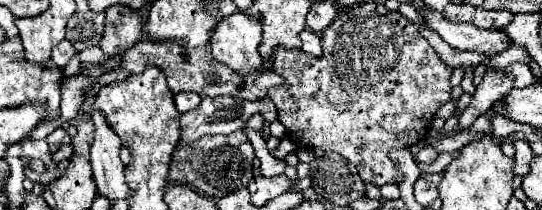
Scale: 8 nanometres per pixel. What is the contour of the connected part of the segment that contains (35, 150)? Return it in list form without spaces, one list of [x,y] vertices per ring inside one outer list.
[[[25,141],[23,149],[25,149],[29,161],[41,159],[45,163],[47,171],[57,171],[59,169],[59,165],[55,161],[51,161],[51,153],[47,149],[47,141]]]

